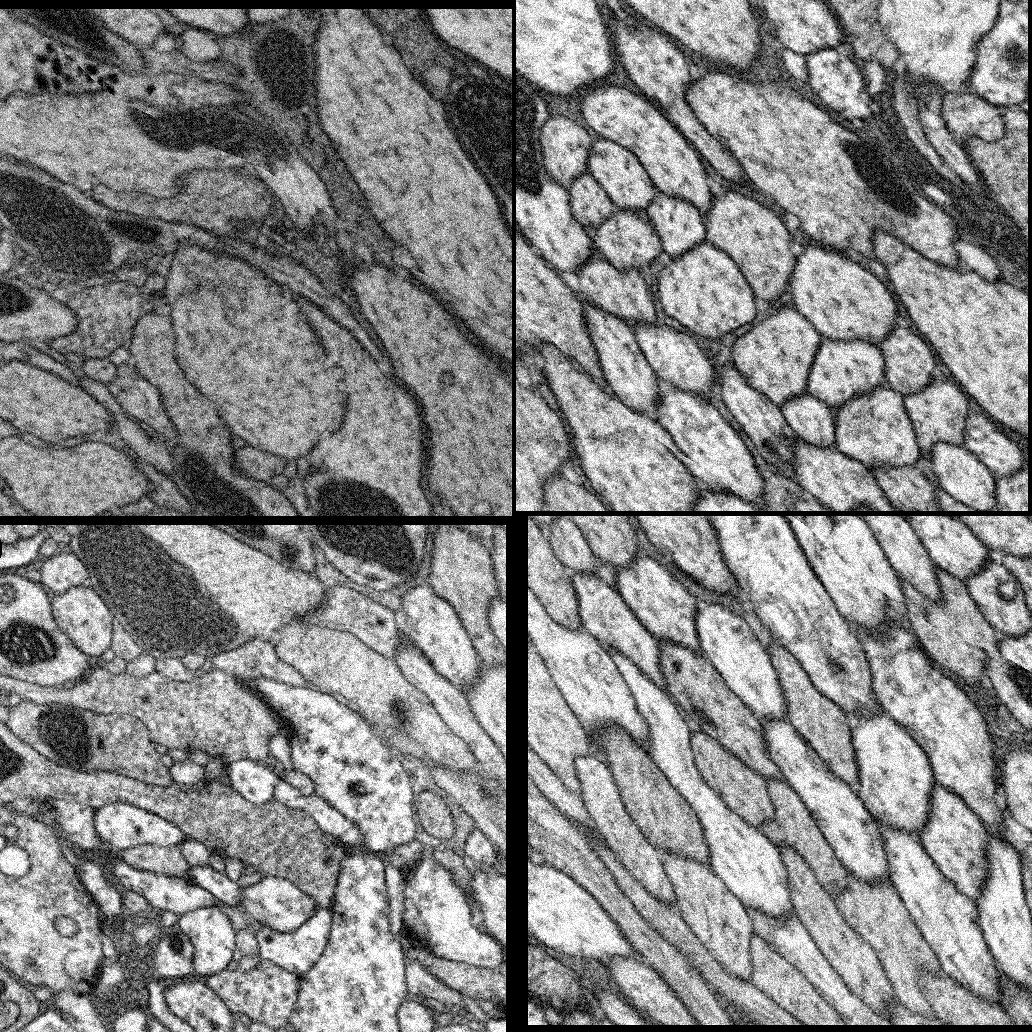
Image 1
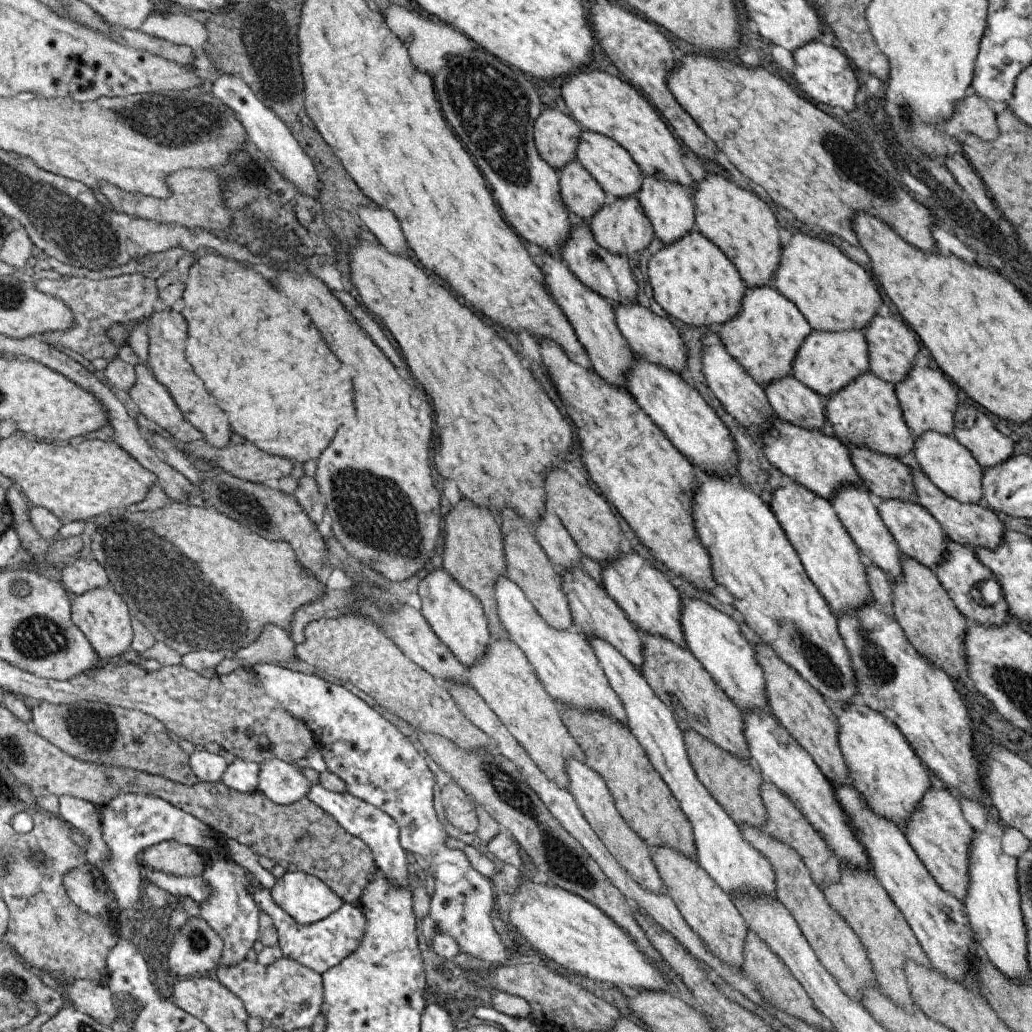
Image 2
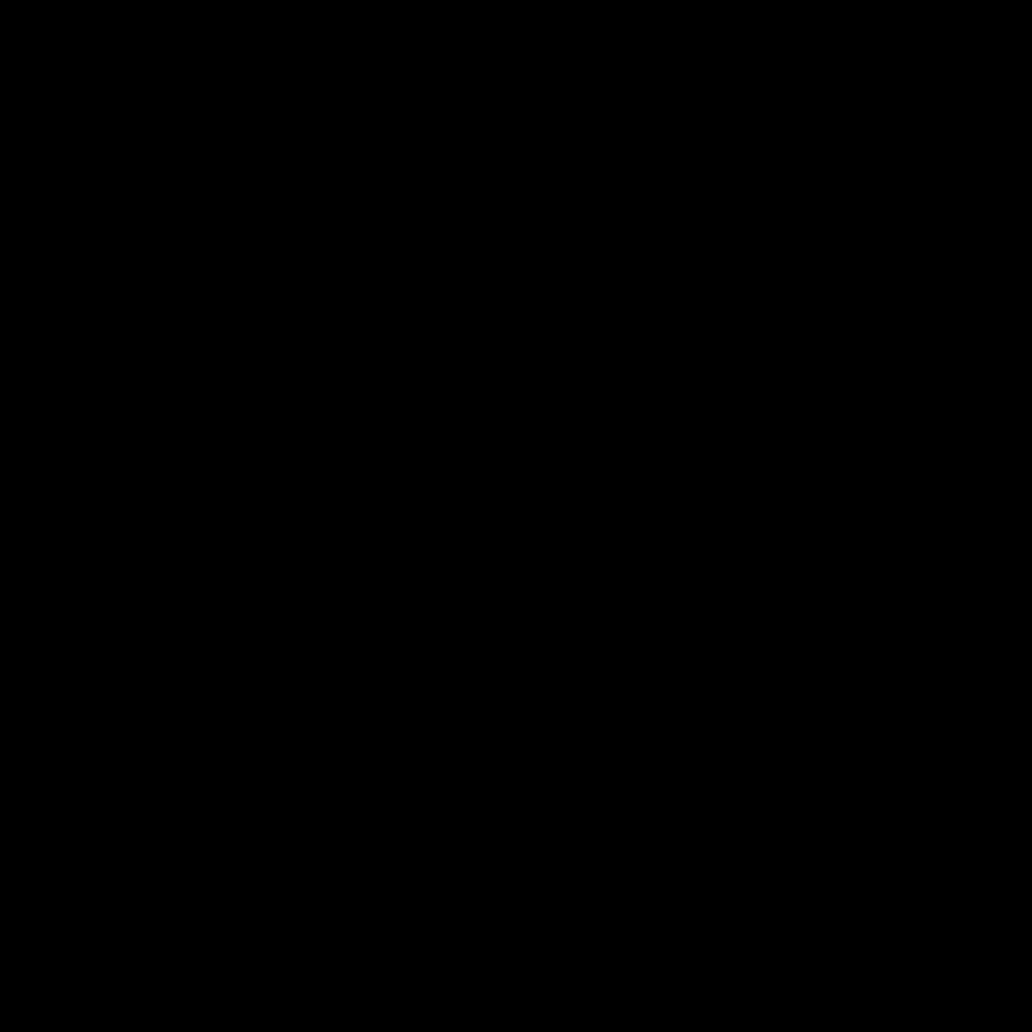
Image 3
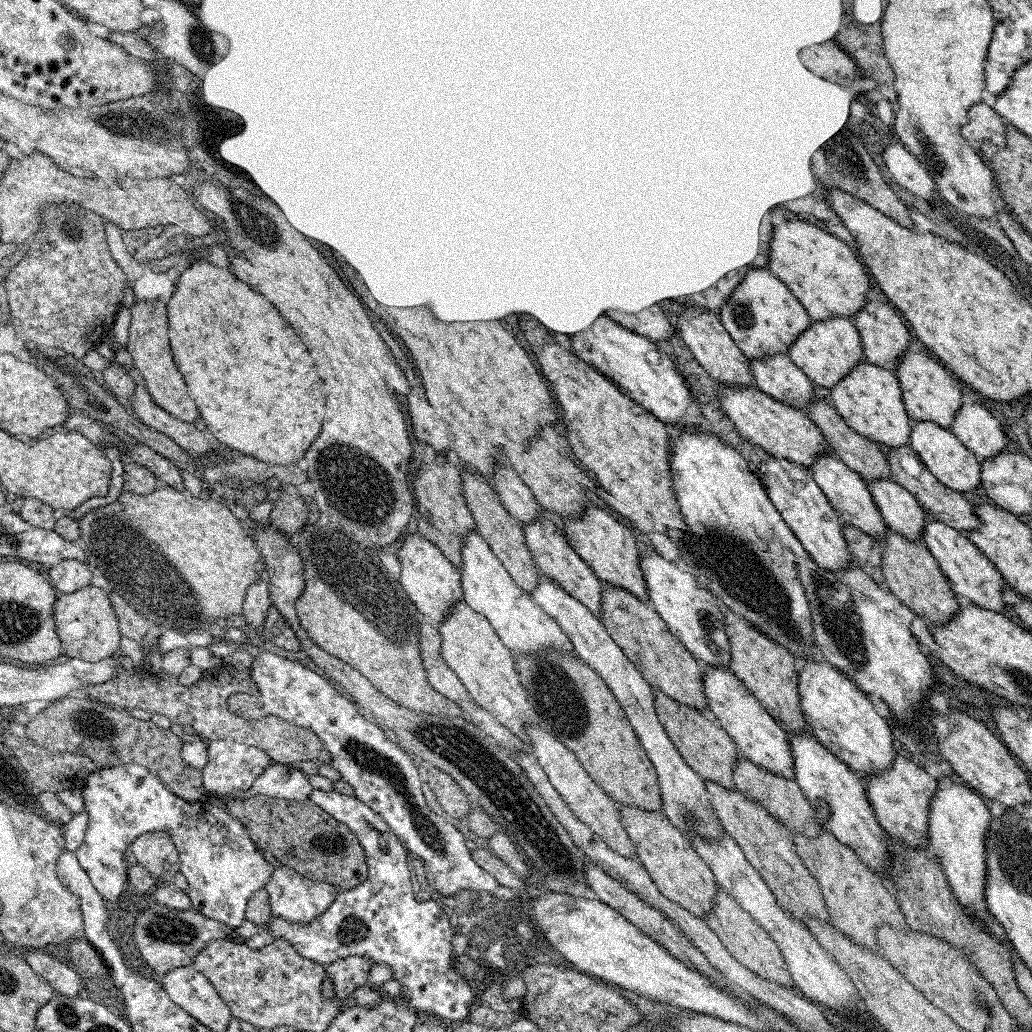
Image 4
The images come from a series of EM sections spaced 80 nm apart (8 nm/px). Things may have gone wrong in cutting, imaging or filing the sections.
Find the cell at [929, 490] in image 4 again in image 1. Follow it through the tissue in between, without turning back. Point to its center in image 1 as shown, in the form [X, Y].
[1004, 529]

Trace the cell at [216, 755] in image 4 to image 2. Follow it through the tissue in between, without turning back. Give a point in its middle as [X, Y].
[243, 776]

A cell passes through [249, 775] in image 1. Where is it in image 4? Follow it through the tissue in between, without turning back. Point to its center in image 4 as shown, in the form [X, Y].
[223, 865]

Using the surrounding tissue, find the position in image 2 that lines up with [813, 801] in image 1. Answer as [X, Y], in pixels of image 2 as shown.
[812, 816]

